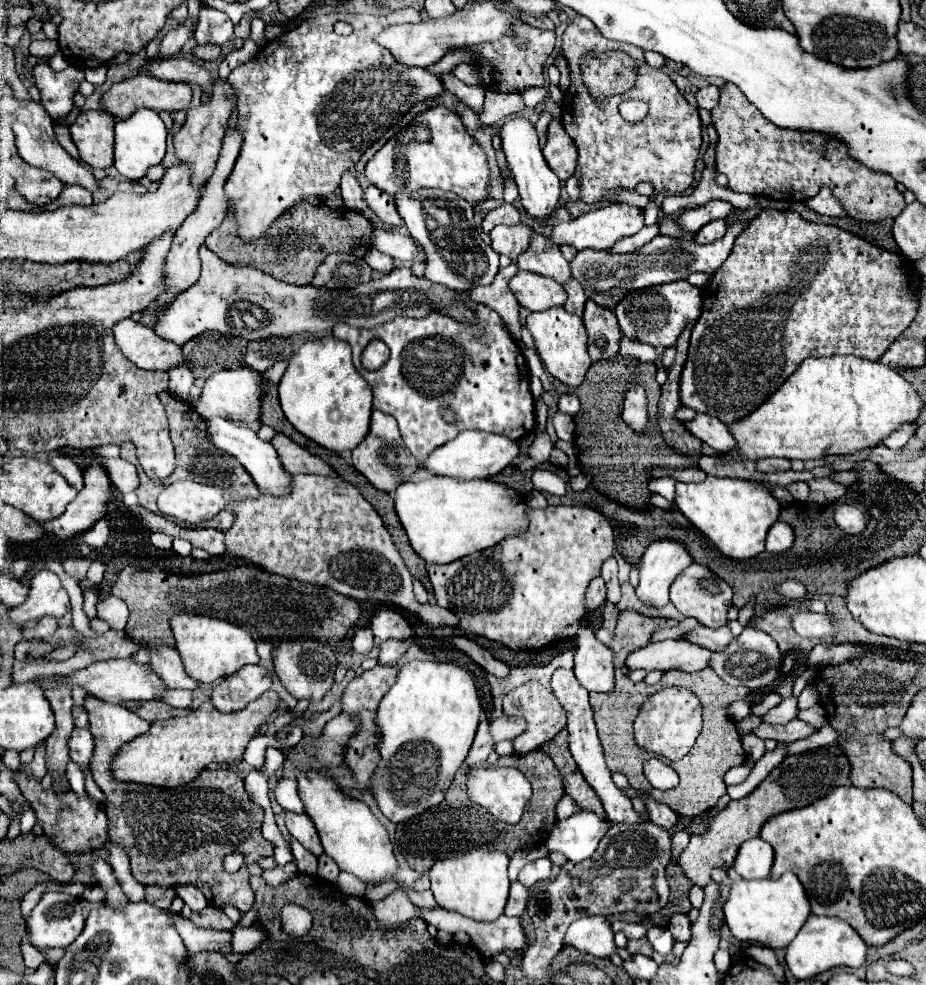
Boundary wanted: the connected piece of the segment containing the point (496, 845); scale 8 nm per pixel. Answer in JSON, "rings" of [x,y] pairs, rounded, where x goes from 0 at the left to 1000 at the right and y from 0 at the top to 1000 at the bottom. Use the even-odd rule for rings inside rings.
{"rings":[[[585,761],[572,763],[568,768],[559,768],[557,774],[559,774],[557,780],[568,786],[568,790],[575,794],[575,802],[577,802],[572,814],[568,816],[564,832],[559,837],[555,837],[555,839],[540,837],[540,835],[536,837],[531,826],[527,826],[516,816],[512,816],[503,806],[503,784],[498,779],[482,804],[482,810],[473,818],[460,822],[458,826],[454,826],[449,830],[443,830],[441,835],[436,835],[428,841],[428,855],[430,855],[436,871],[449,885],[460,887],[469,879],[471,873],[497,869],[512,861],[540,863],[553,871],[555,865],[566,863],[566,861],[581,861],[590,853],[590,849],[602,834],[600,816],[609,808],[607,790],[605,790],[598,774],[594,772],[594,768],[587,765]]]}

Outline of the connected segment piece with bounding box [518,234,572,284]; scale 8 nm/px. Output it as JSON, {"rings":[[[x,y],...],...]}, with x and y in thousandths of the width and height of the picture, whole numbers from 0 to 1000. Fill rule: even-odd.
{"rings":[[[585,238],[577,240],[572,252],[559,260],[559,272],[598,282],[603,288],[611,288],[618,282],[616,268],[609,264],[605,252]]]}

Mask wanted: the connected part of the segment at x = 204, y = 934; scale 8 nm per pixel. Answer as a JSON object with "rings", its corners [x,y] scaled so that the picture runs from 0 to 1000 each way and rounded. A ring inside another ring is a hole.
{"rings":[[[181,926],[181,930],[205,966],[220,966],[220,964],[222,966],[248,966],[248,954],[251,954],[248,946],[216,942],[207,938],[205,934],[197,932],[194,928]]]}

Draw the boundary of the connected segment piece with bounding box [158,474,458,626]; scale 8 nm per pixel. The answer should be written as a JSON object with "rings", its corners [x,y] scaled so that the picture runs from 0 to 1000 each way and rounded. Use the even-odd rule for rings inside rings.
{"rings":[[[322,481],[315,483],[313,502],[292,504],[281,502],[279,506],[253,506],[242,493],[227,493],[207,487],[186,489],[171,504],[171,516],[175,522],[194,528],[194,530],[222,530],[231,526],[238,518],[248,518],[253,522],[251,534],[242,540],[244,562],[261,566],[266,571],[279,573],[294,583],[309,587],[326,589],[333,593],[343,593],[359,597],[365,603],[387,607],[387,609],[406,609],[415,615],[425,615],[449,623],[462,636],[495,636],[495,627],[473,613],[454,613],[445,601],[445,583],[434,571],[425,550],[415,536],[406,518],[391,506],[391,502],[371,485],[352,485],[343,481]]]}

